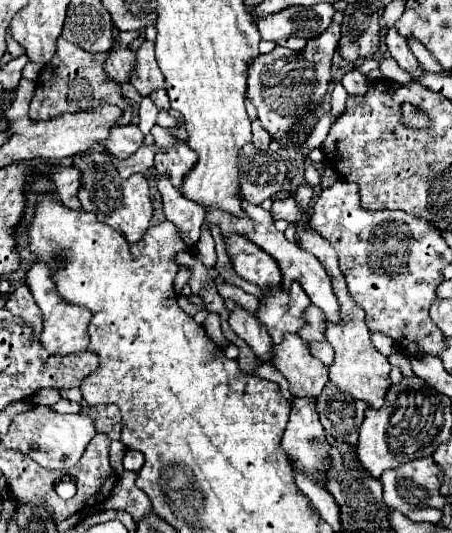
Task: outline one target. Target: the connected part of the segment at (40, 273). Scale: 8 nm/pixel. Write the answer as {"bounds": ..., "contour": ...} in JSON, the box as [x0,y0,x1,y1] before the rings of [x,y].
{"bounds":[26,264,90,354],"contour":[[[34,264],[28,274],[26,274],[26,282],[30,292],[34,294],[36,304],[40,306],[42,314],[44,314],[44,328],[40,334],[40,344],[50,352],[50,354],[74,354],[74,352],[84,352],[90,344],[90,336],[88,336],[88,322],[90,322],[90,310],[80,308],[80,306],[72,306],[66,300],[62,300],[56,294],[54,282],[50,280],[50,270],[46,264]]]}

